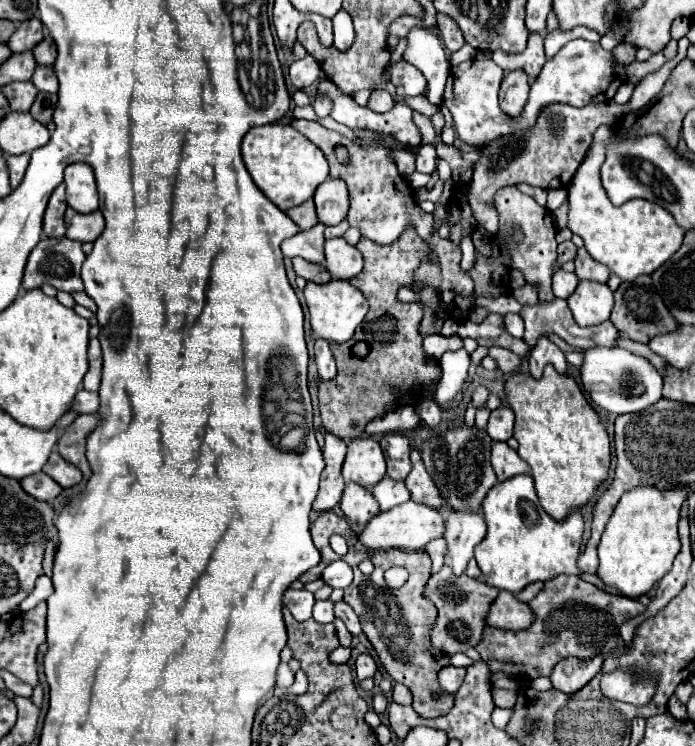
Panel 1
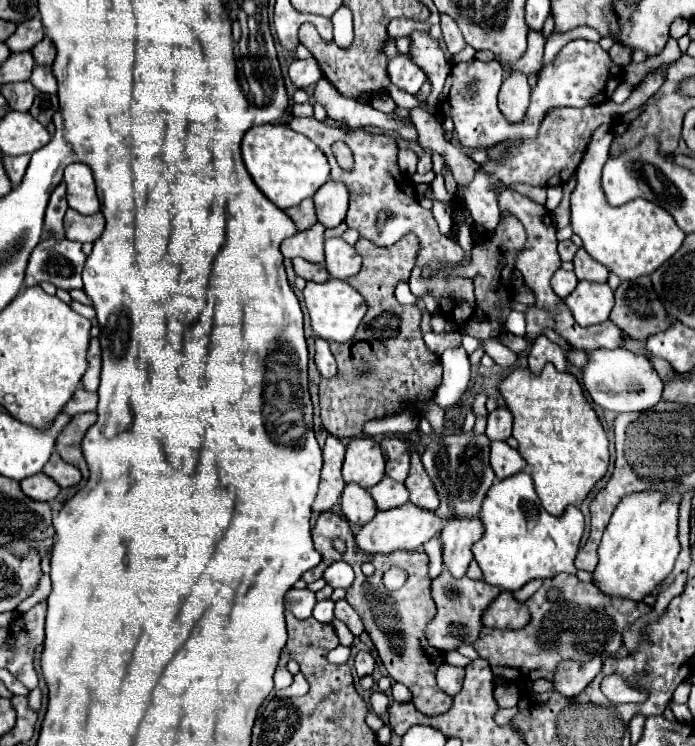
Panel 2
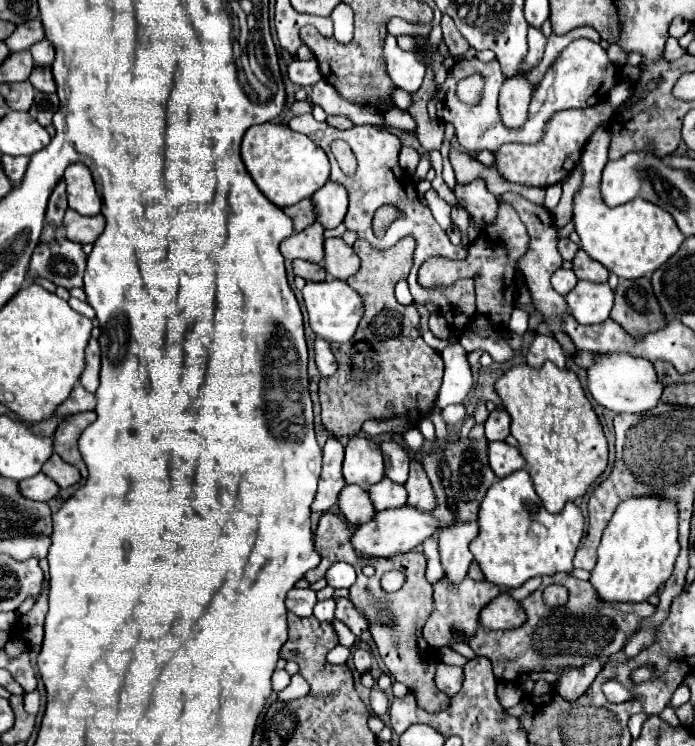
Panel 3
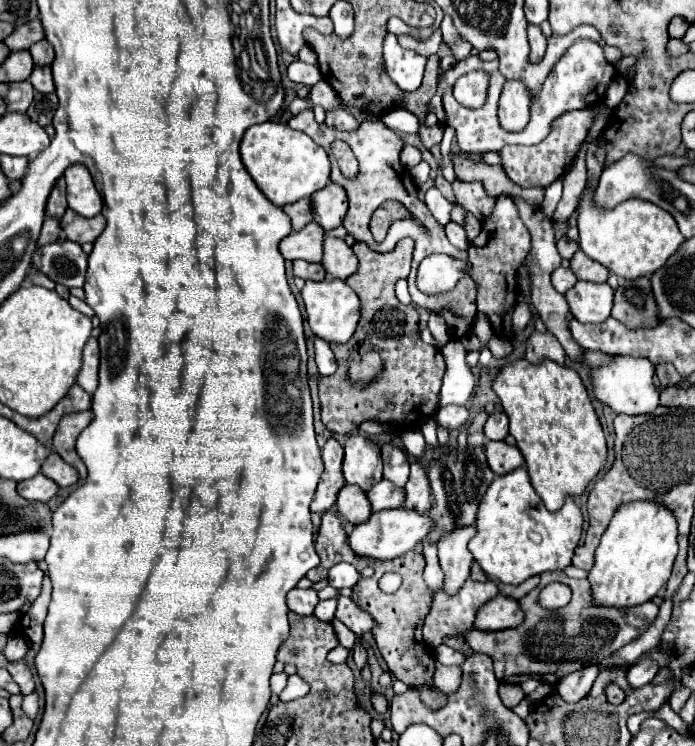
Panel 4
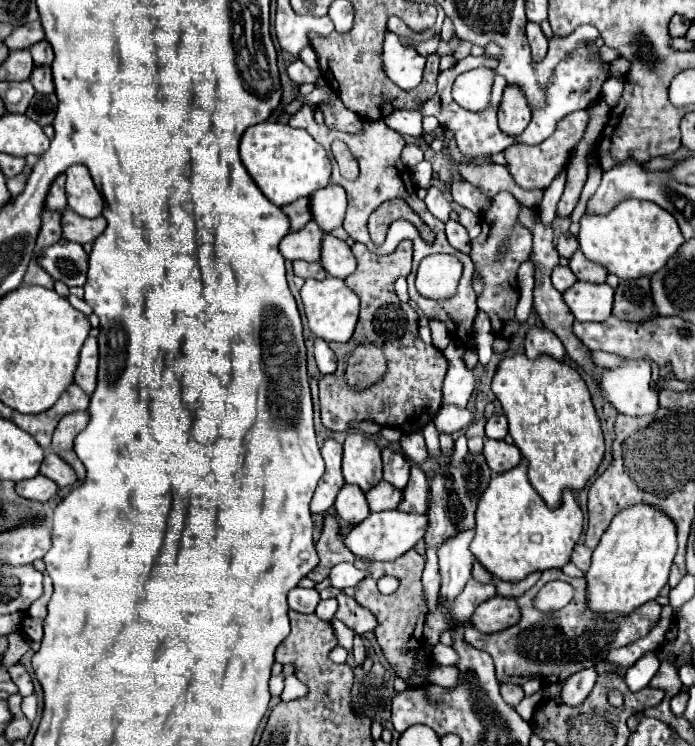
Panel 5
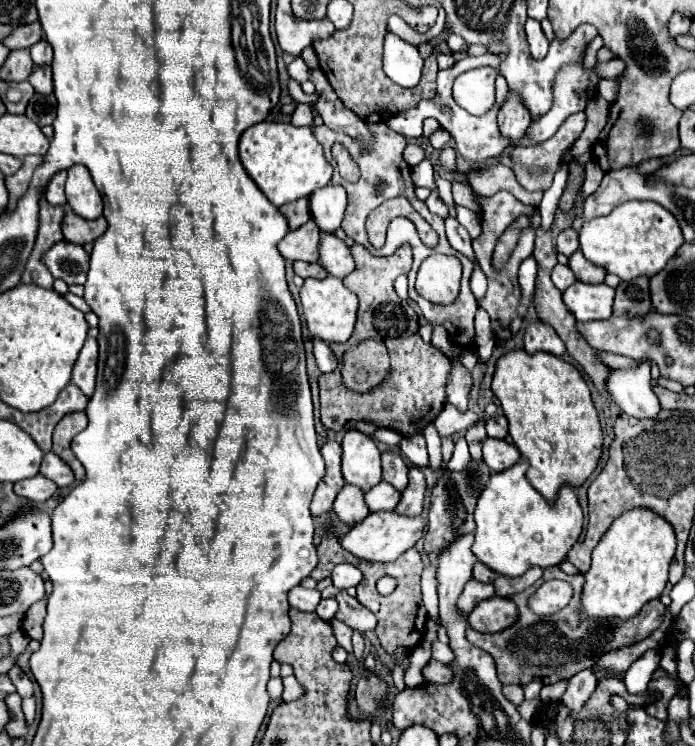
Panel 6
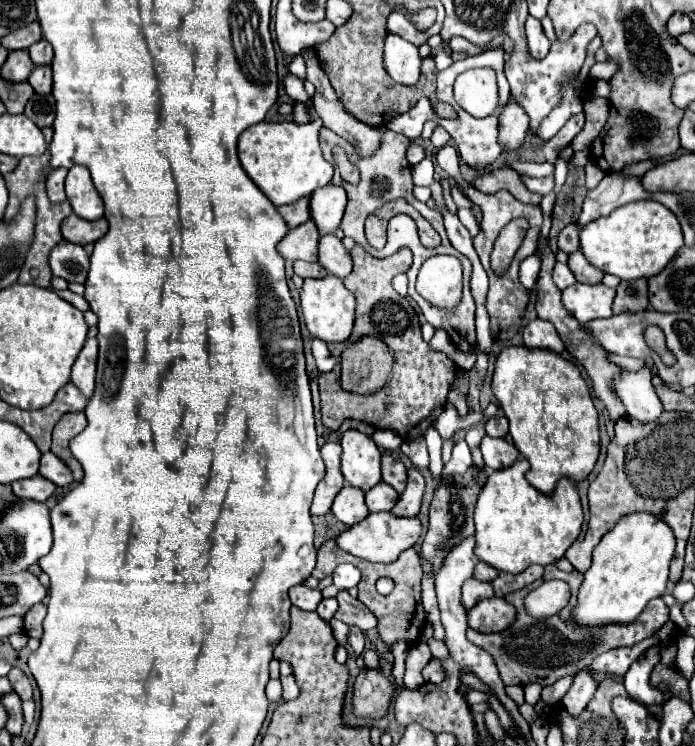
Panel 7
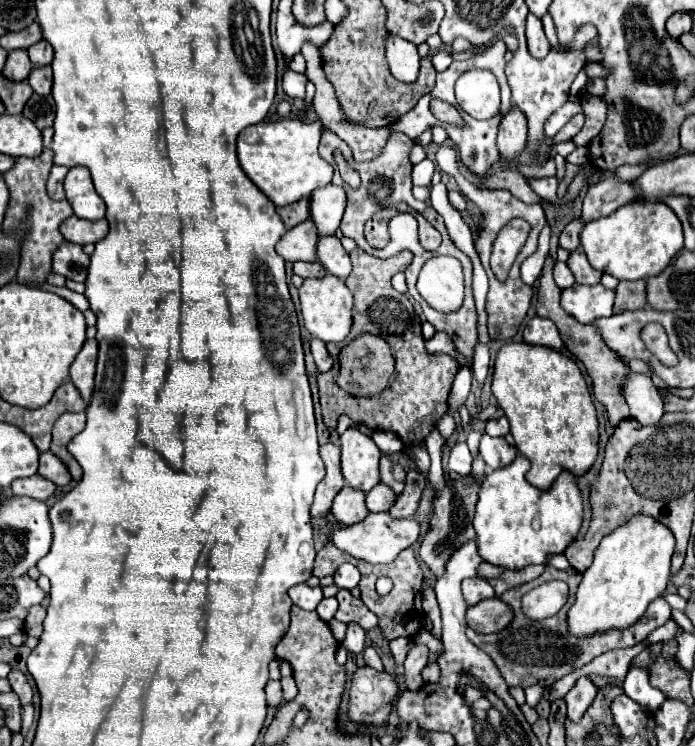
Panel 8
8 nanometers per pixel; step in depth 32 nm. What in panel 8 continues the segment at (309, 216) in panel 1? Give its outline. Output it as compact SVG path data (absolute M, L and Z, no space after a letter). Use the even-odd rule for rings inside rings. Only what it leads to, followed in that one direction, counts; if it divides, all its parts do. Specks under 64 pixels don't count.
M300 198L296 204L290 204L290 206L282 206L282 208L276 208L276 212L280 214L282 222L286 224L286 228L292 228L300 222L304 222L308 216L310 216L310 210L308 210L308 198Z

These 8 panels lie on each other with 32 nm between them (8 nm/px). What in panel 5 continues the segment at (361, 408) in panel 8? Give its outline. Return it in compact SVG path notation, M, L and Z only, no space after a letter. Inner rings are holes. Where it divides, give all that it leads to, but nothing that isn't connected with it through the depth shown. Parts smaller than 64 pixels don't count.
M402 242L396 252L388 256L376 256L368 252L364 244L354 244L358 268L344 282L360 298L360 316L352 340L346 344L330 344L338 358L338 370L320 376L320 412L322 424L334 432L346 432L350 422L372 420L380 426L398 428L404 434L420 432L428 422L434 420L442 408L442 384L448 372L448 360L432 344L424 344L418 336L418 314L410 304L402 304L396 298L394 282L398 276L408 276L412 268L412 244ZM362 342L374 342L384 346L388 358L388 370L384 378L368 390L354 390L346 386L344 368L346 356L354 346Z

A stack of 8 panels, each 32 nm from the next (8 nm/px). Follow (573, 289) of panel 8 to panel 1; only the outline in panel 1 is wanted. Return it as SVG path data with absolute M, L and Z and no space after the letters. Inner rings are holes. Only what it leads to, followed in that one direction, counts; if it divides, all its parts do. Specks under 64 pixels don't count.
M578 282L578 288L566 302L580 326L594 326L610 318L614 296L608 284Z

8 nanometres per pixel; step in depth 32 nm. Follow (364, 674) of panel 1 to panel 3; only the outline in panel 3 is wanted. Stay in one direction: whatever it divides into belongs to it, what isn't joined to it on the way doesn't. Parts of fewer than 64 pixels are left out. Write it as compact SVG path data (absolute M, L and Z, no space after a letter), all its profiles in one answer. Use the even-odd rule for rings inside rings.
M356 648L354 652L354 664L356 664L356 670L362 674L364 670L370 670L370 654L362 648Z

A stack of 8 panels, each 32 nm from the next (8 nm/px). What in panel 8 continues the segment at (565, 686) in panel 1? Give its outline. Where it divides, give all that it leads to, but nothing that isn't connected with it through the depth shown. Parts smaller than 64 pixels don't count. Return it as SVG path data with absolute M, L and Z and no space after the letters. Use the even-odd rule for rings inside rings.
M580 678L576 682L576 686L564 696L566 704L568 704L568 718L572 722L580 722L582 716L586 714L588 706L594 702L598 688L590 682L590 678Z

